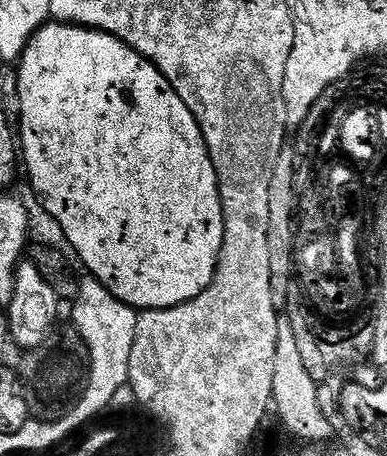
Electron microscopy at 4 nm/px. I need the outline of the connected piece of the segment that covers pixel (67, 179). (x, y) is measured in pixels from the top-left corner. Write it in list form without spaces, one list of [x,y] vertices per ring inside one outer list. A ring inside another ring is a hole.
[[[61,21],[47,22],[35,31],[29,43],[22,50],[18,65],[18,111],[22,114],[20,155],[24,160],[24,167],[26,163],[26,175],[30,178],[30,183],[34,186],[35,193],[42,198],[43,209],[58,222],[58,227],[66,234],[66,239],[70,242],[71,249],[82,258],[83,265],[87,267],[85,270],[98,279],[120,302],[126,303],[127,306],[133,309],[159,311],[162,307],[178,307],[181,303],[187,303],[196,297],[200,297],[200,293],[204,293],[208,289],[210,282],[214,280],[214,271],[218,268],[218,255],[224,249],[222,246],[224,241],[224,217],[222,216],[222,202],[218,196],[218,178],[214,172],[214,166],[210,160],[206,142],[196,125],[196,121],[192,117],[192,113],[188,109],[188,105],[184,105],[184,101],[180,101],[176,89],[172,89],[172,85],[168,85],[168,81],[160,73],[160,69],[156,69],[154,63],[144,58],[140,53],[136,53],[136,49],[132,49],[127,43],[117,39],[116,36],[108,34],[107,31],[97,31],[95,27],[79,27],[73,23],[63,23]]]

